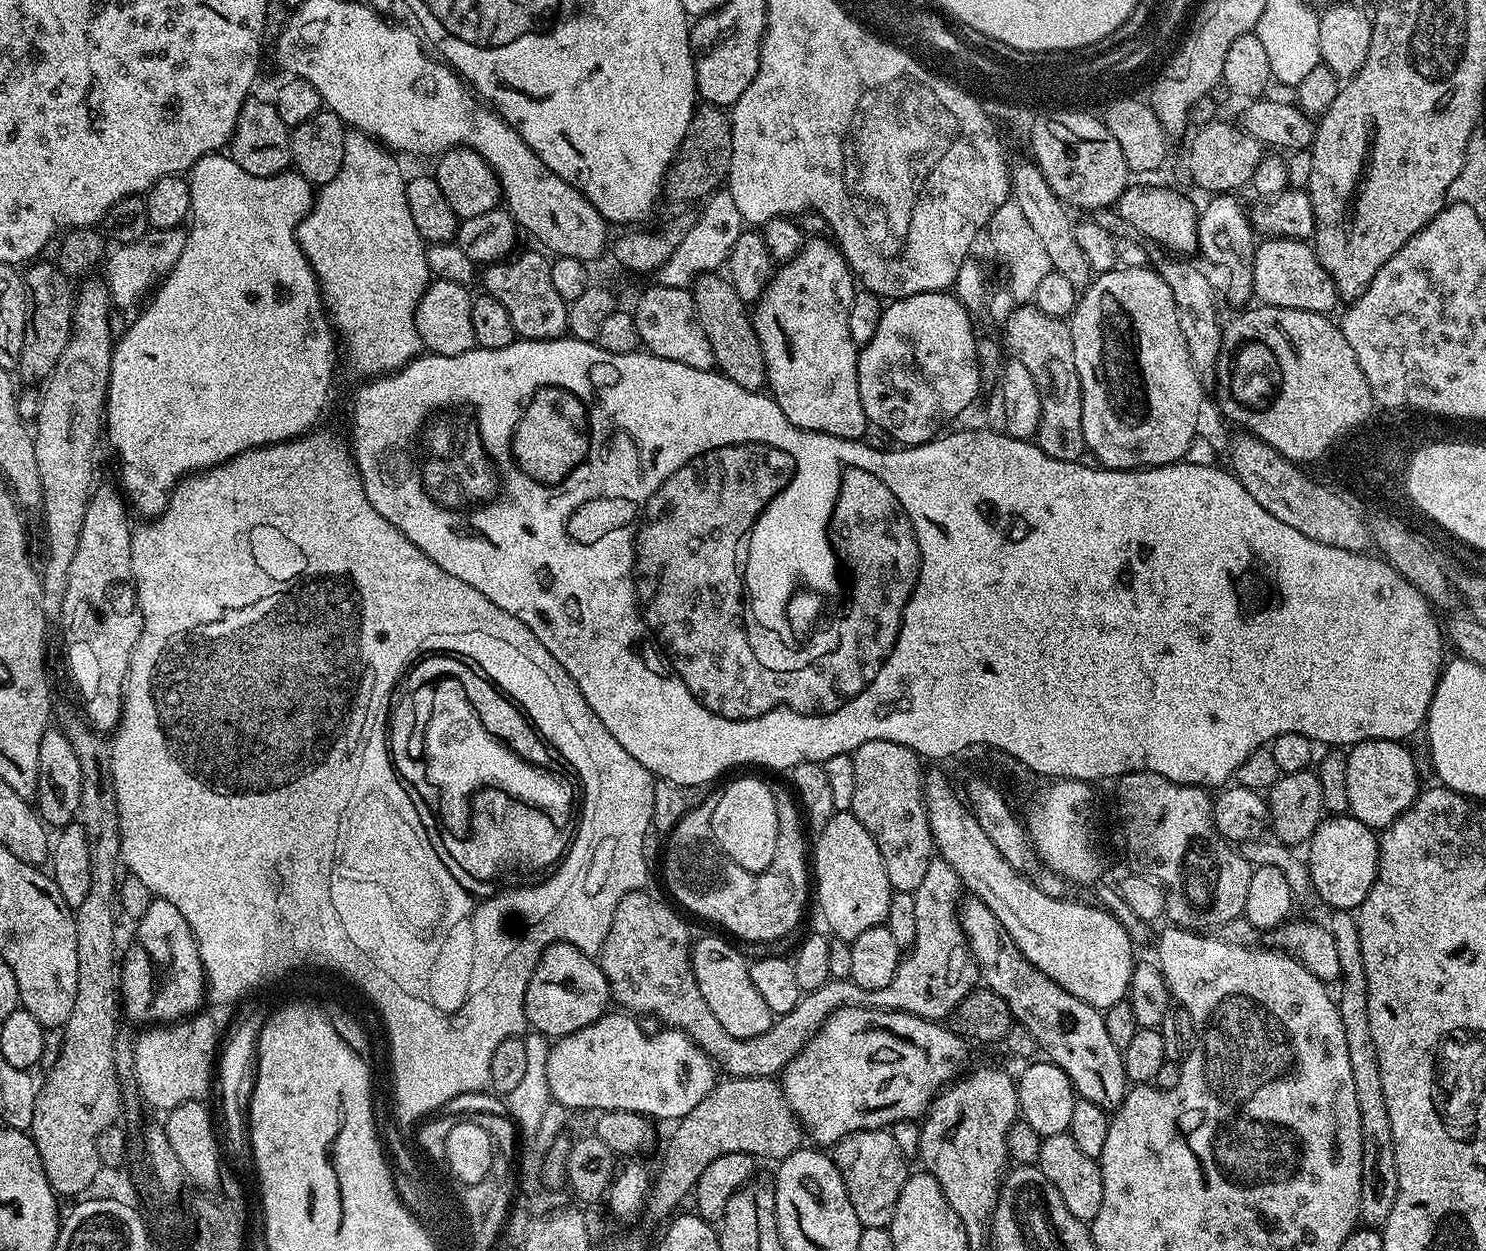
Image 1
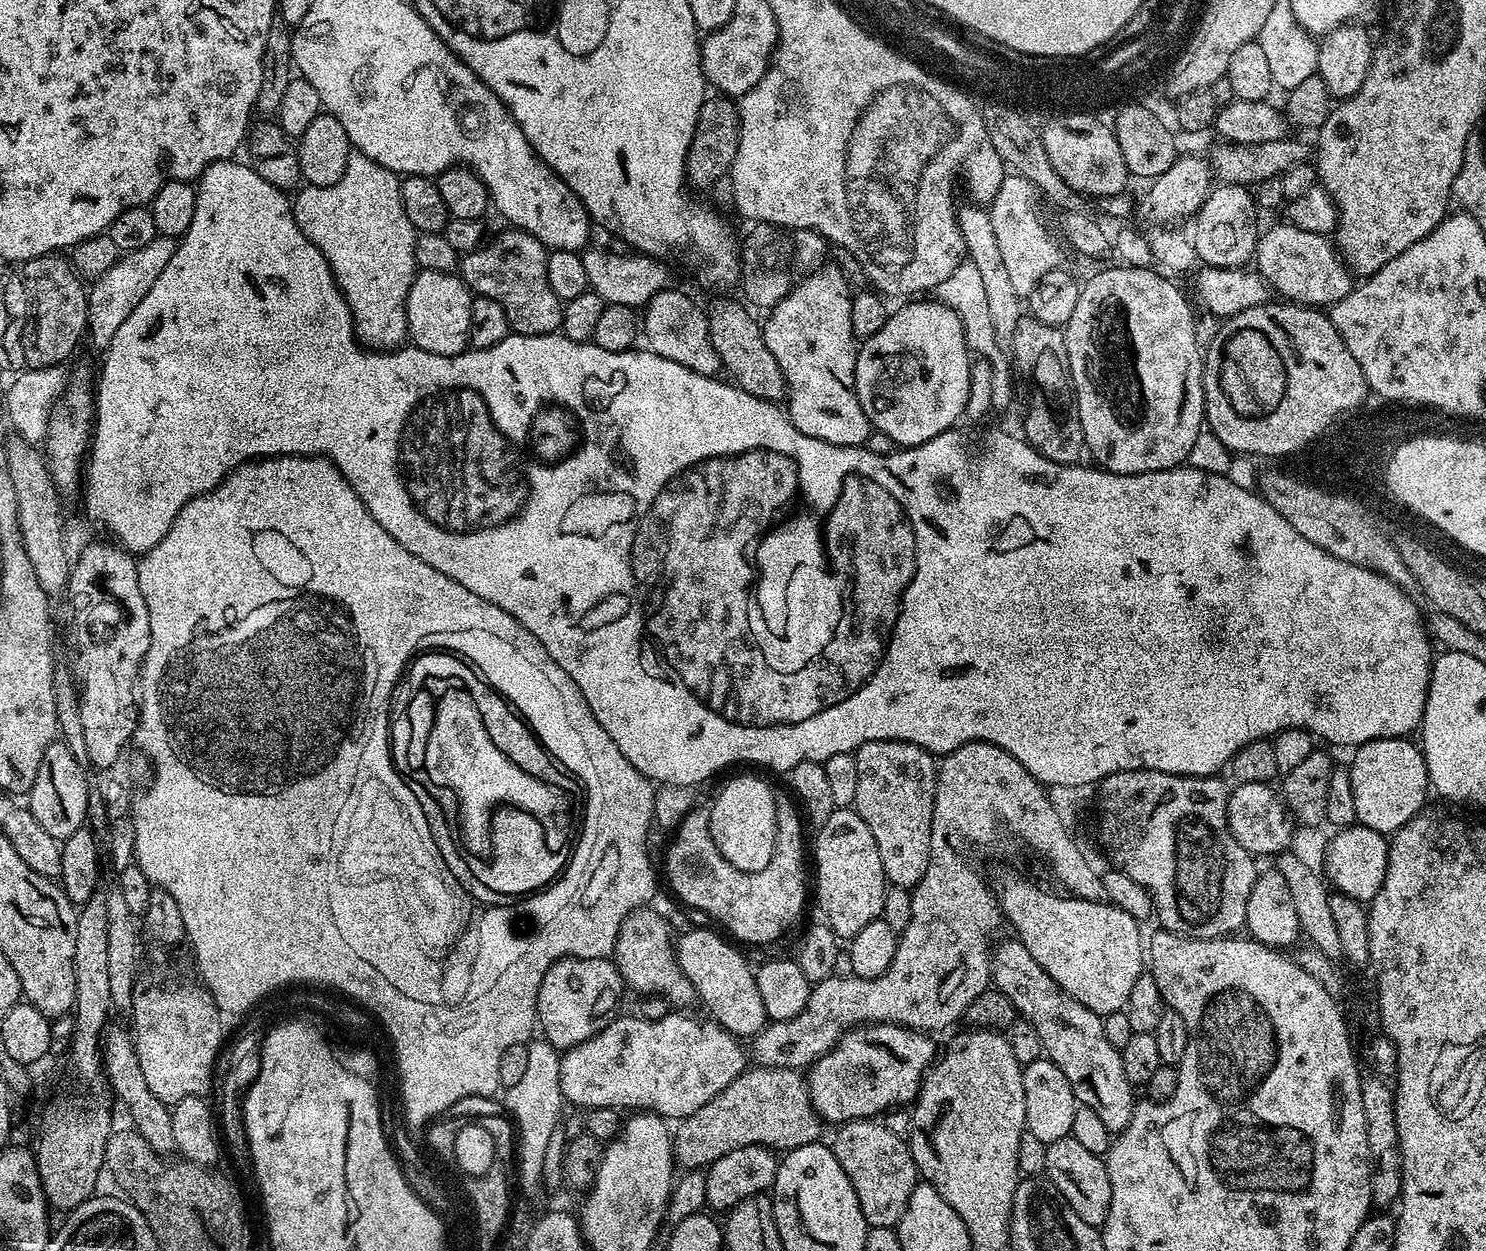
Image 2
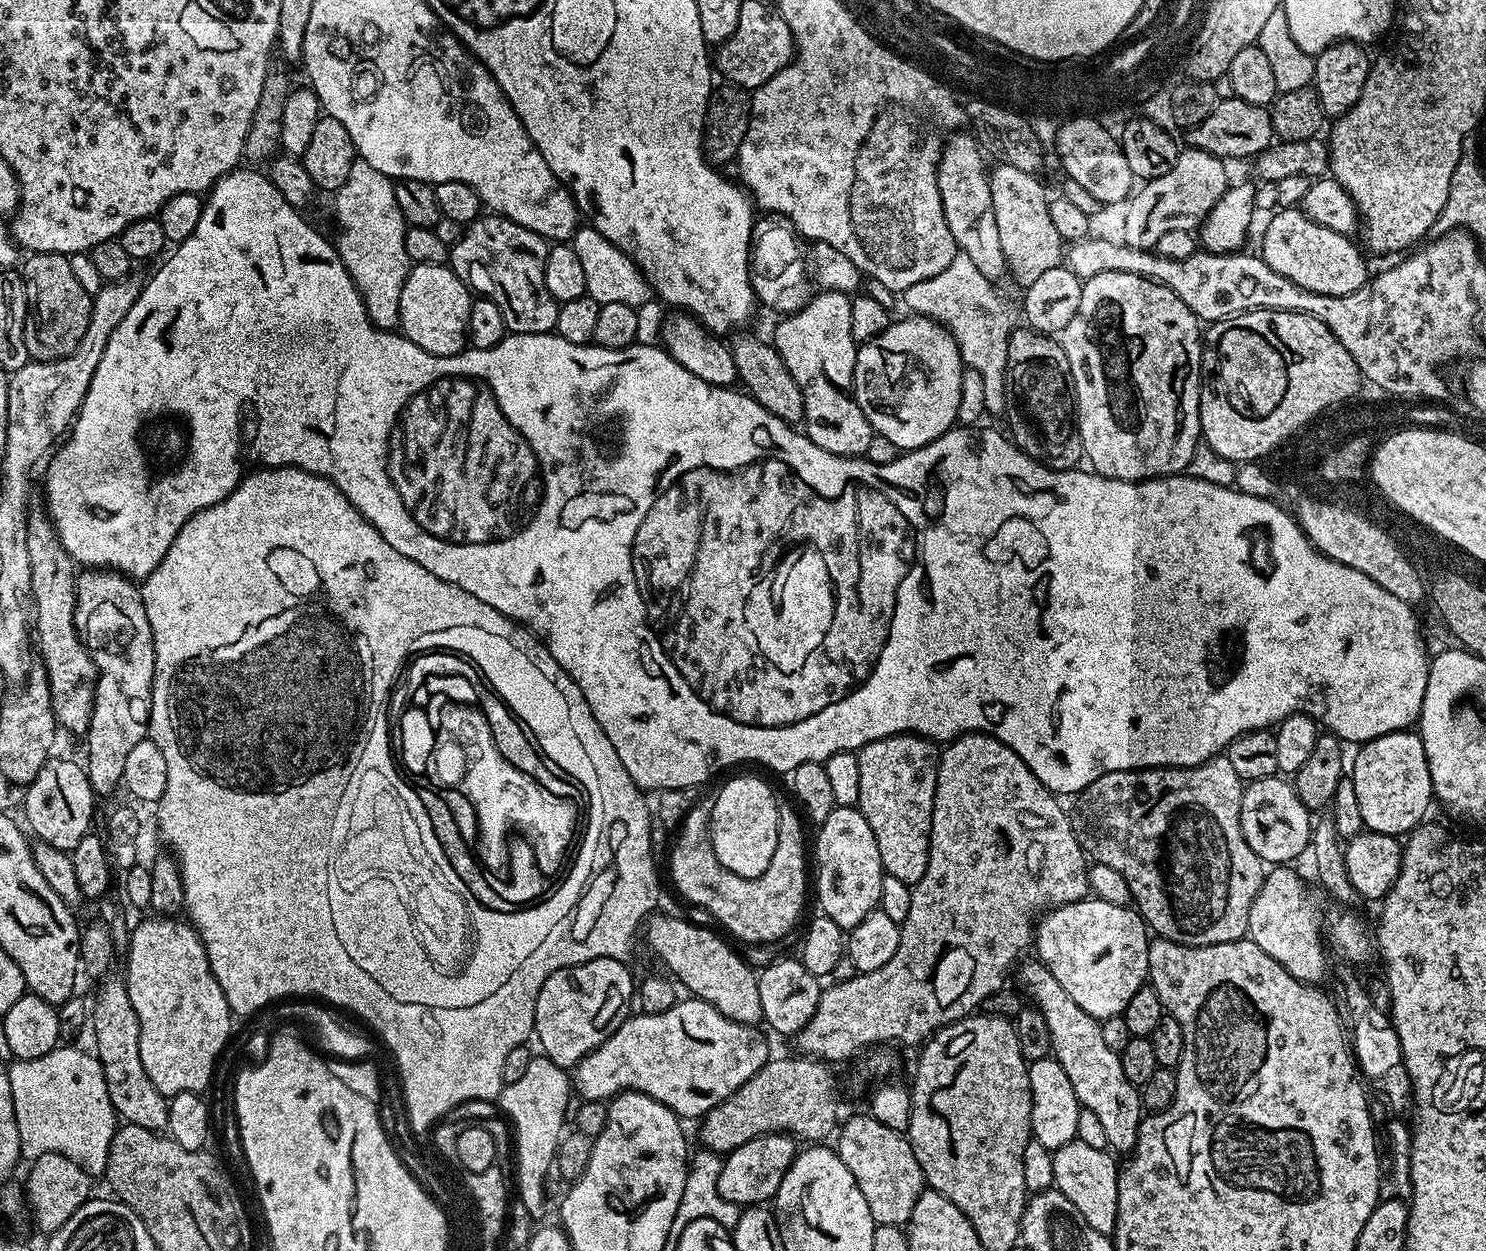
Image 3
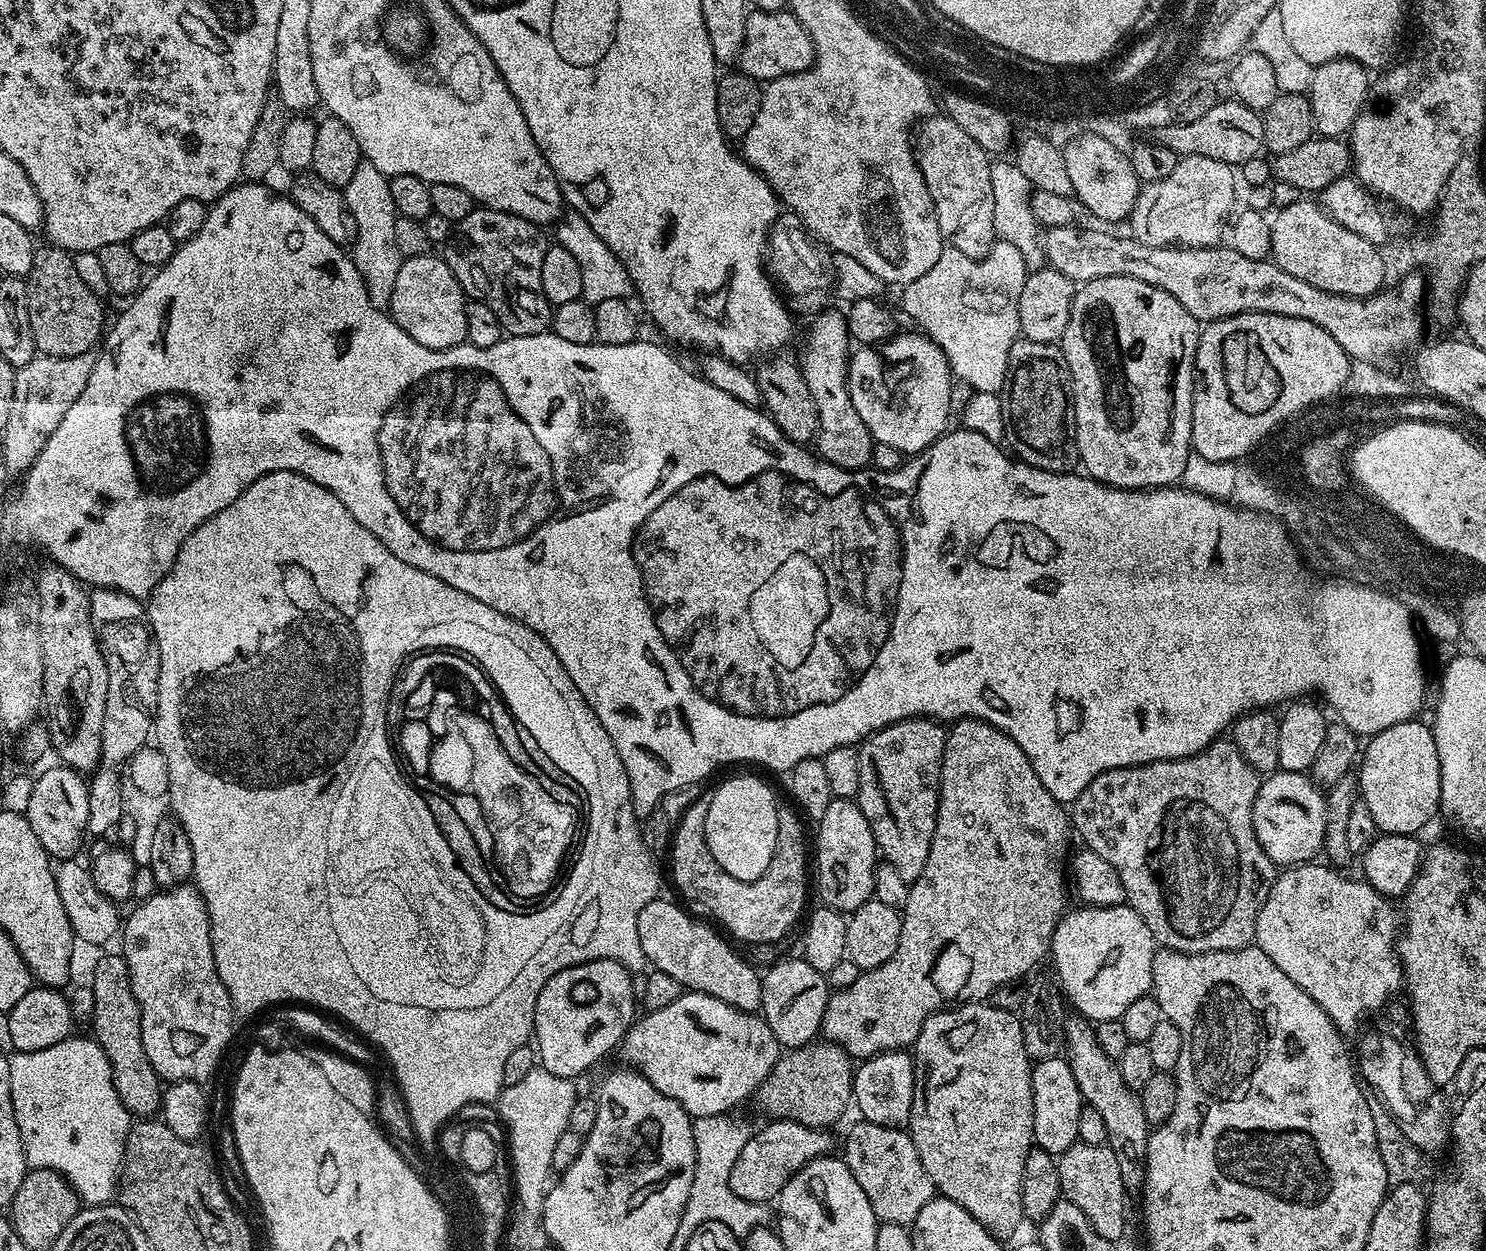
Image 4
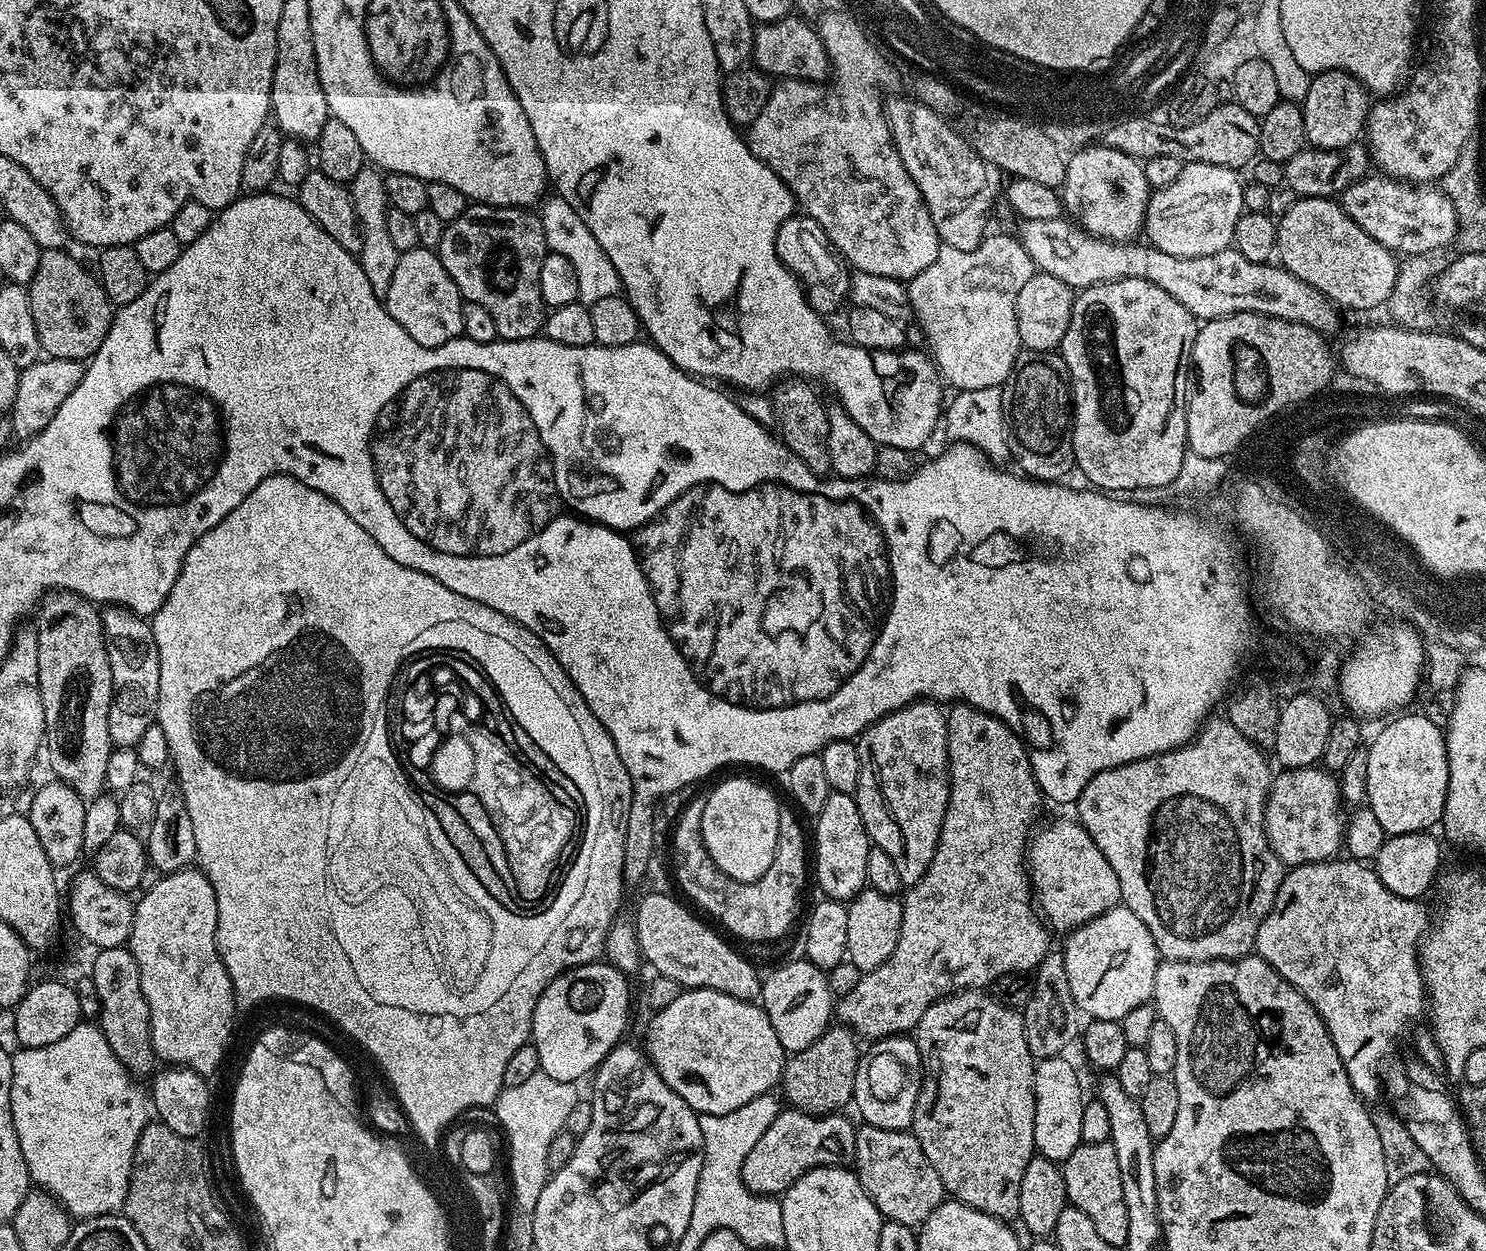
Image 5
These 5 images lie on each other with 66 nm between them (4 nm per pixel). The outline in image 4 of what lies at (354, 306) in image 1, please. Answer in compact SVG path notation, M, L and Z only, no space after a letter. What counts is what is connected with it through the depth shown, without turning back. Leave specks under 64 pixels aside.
M362 162L358 170L354 170L354 178L343 188L344 202L350 214L356 219L356 239L350 248L350 255L368 287L374 306L384 310L391 305L394 281L398 278L401 255L398 242L394 242L394 222L396 207L394 198L390 198L389 177L378 170L378 166Z

